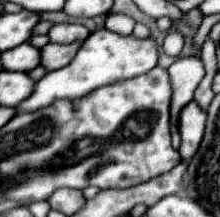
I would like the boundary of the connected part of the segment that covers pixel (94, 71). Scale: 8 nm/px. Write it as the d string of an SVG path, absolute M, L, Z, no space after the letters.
M101 28L101 30L95 30L93 34L89 34L89 38L83 42L79 52L75 54L75 58L65 68L47 72L35 84L35 92L31 94L31 98L27 98L21 106L17 106L17 110L29 112L29 110L45 108L59 98L81 98L81 96L89 94L89 90L95 90L109 82L135 78L139 74L149 72L155 66L157 66L157 44L151 36L147 36L147 38L135 38L133 34L121 36L117 32Z

